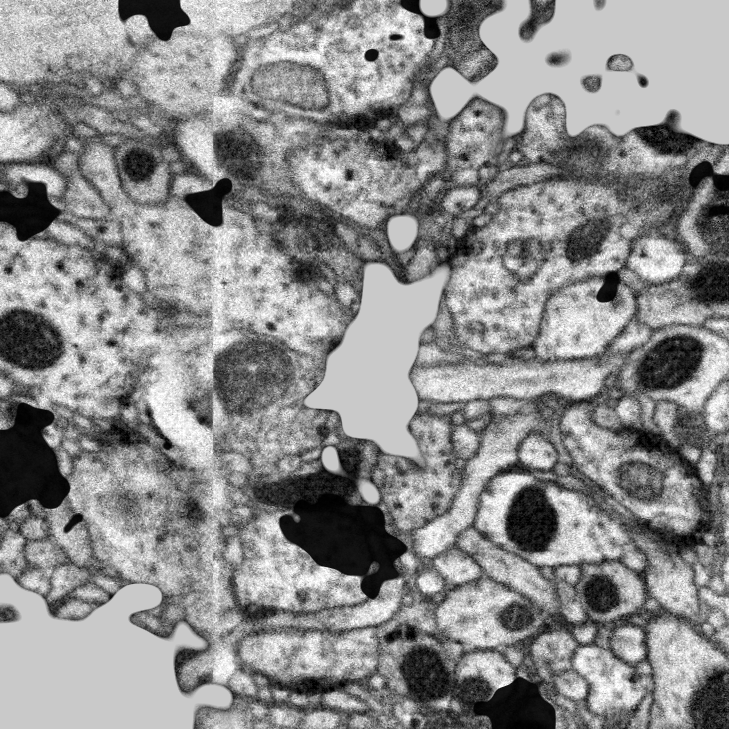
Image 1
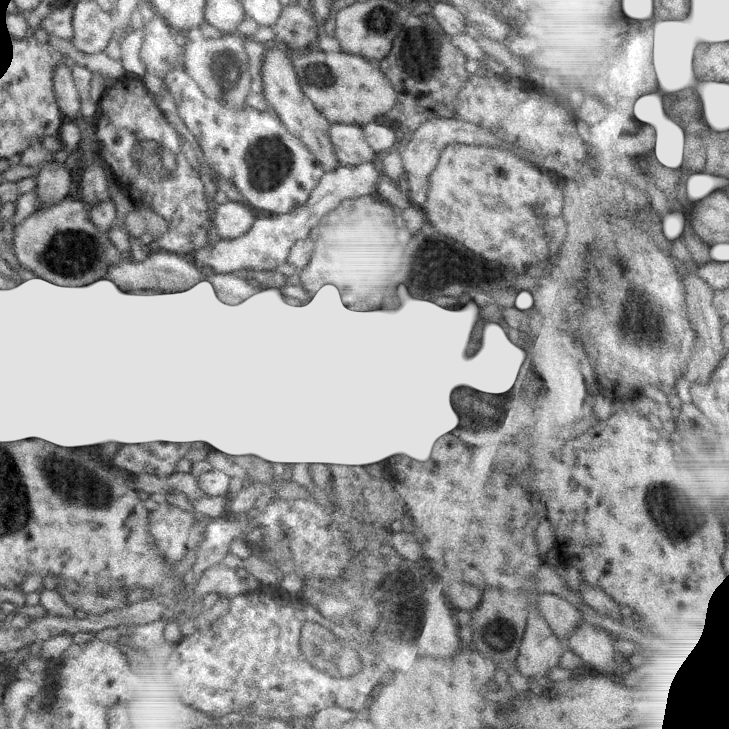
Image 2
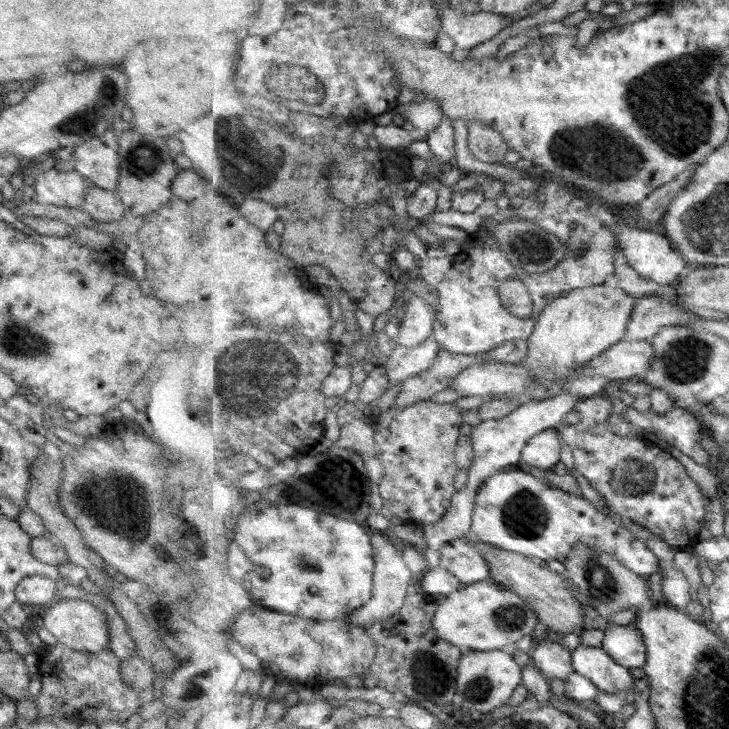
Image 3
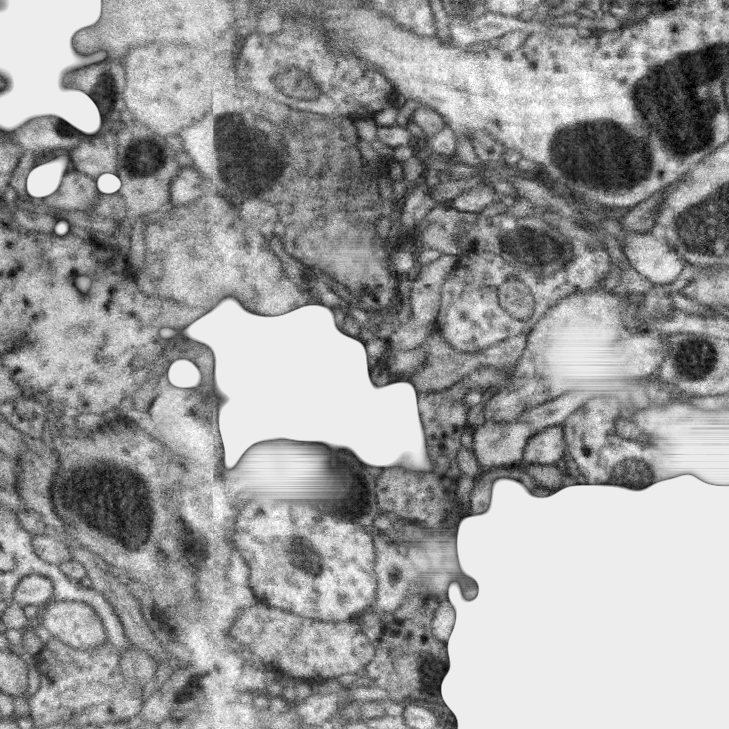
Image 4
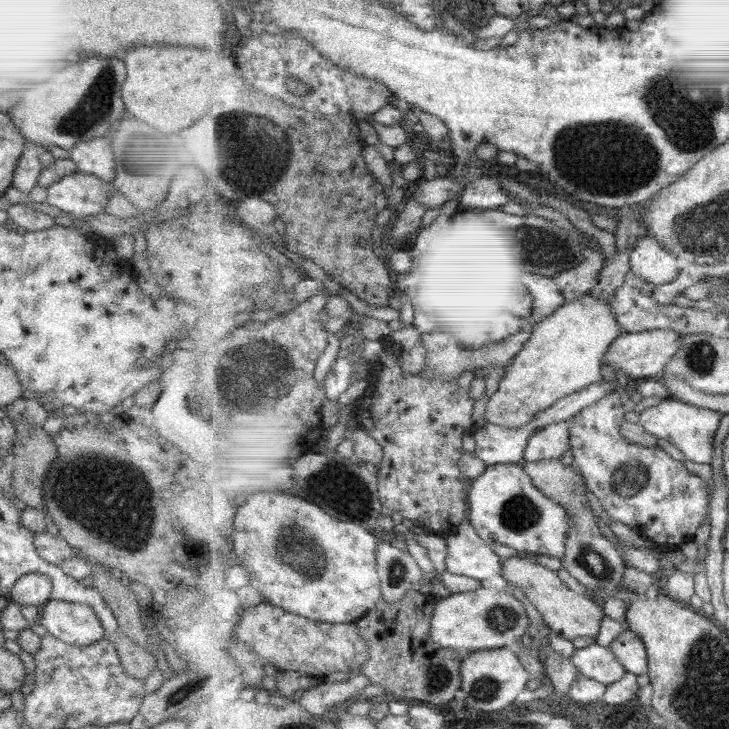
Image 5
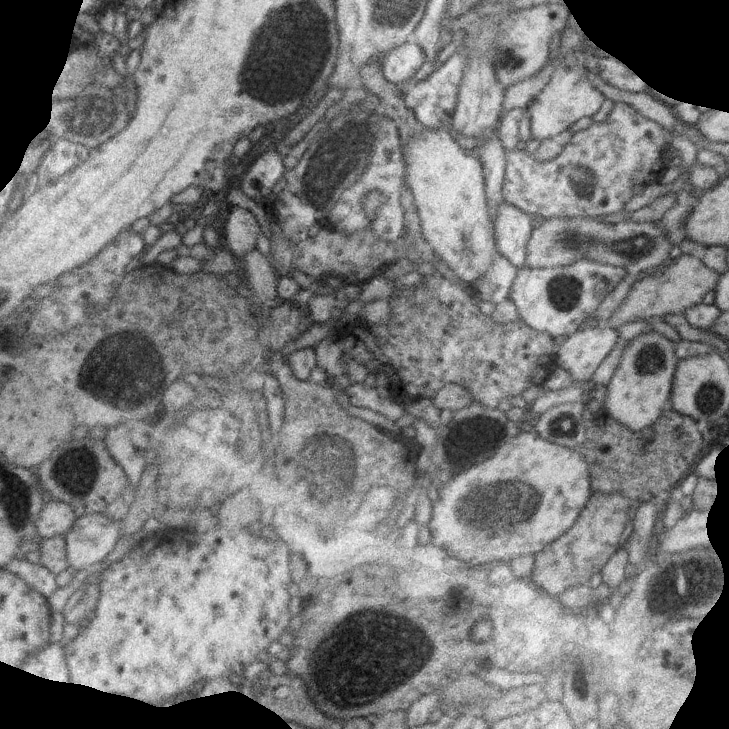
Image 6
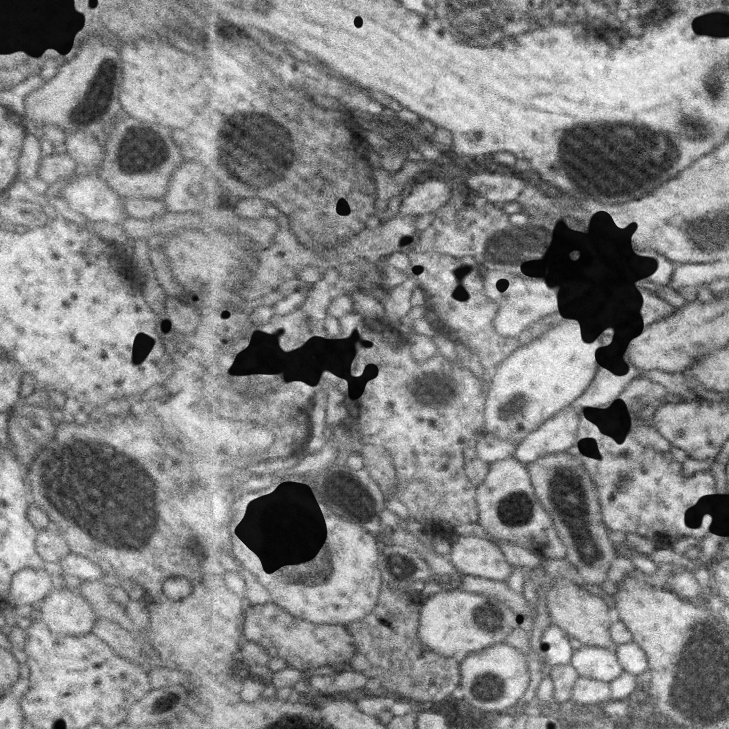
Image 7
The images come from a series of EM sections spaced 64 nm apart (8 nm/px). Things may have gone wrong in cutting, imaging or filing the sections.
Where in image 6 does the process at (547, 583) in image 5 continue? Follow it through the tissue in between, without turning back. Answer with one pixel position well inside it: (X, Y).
(684, 282)

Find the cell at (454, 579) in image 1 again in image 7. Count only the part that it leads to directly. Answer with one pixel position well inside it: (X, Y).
(478, 558)

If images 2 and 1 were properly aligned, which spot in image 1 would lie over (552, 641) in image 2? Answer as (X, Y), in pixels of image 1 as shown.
(89, 175)

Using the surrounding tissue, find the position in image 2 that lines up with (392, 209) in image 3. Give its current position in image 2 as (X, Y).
(282, 499)

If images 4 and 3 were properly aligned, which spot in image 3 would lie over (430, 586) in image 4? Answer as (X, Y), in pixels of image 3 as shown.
(430, 586)

